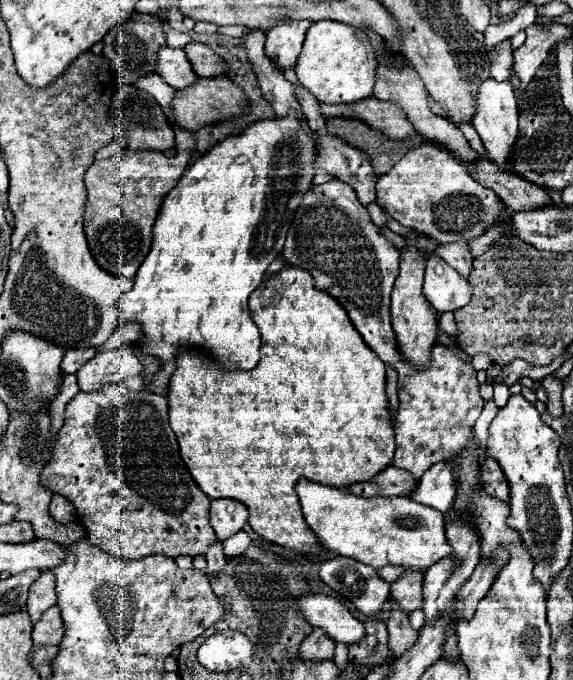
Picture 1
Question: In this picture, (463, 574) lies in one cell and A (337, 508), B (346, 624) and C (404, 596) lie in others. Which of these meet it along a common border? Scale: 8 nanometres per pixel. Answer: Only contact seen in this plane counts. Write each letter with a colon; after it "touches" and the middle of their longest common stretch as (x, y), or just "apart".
A: touches (449, 545)
B: apart
C: touches (422, 591)

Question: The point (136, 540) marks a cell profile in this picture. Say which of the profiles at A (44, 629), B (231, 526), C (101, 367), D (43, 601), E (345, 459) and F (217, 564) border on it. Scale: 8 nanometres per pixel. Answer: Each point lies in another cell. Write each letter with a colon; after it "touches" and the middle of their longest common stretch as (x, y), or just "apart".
A: apart
B: touches (210, 521)
C: touches (102, 386)
D: apart
E: touches (180, 453)
F: touches (210, 545)

